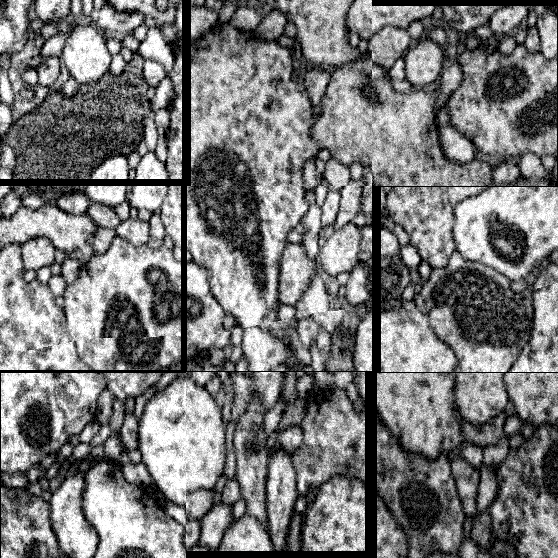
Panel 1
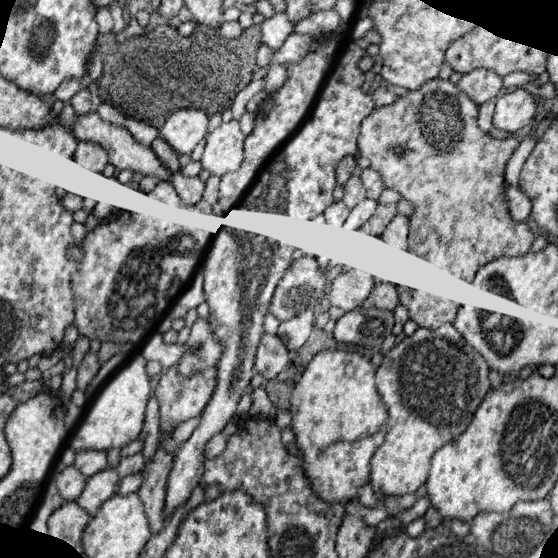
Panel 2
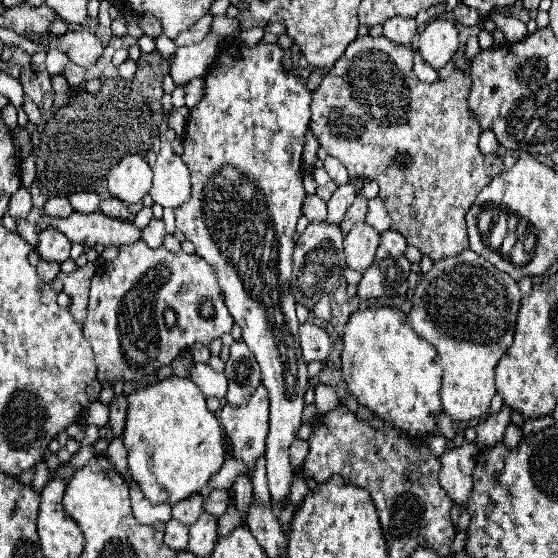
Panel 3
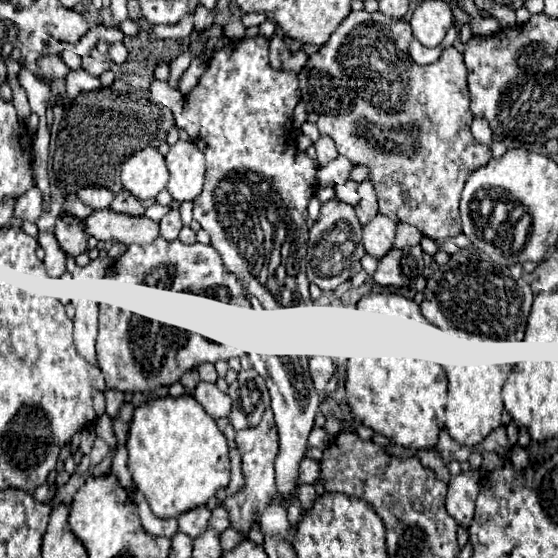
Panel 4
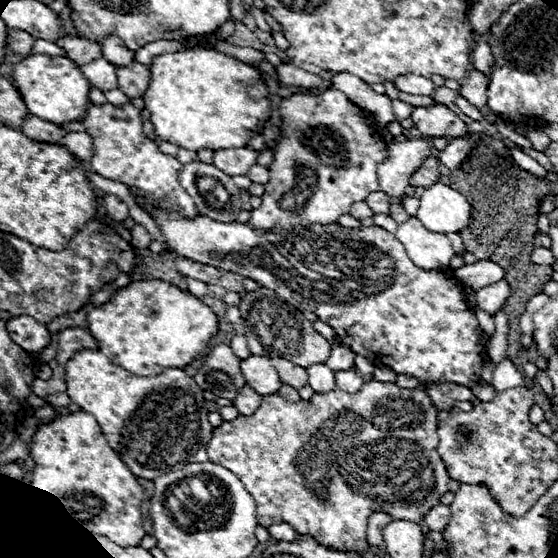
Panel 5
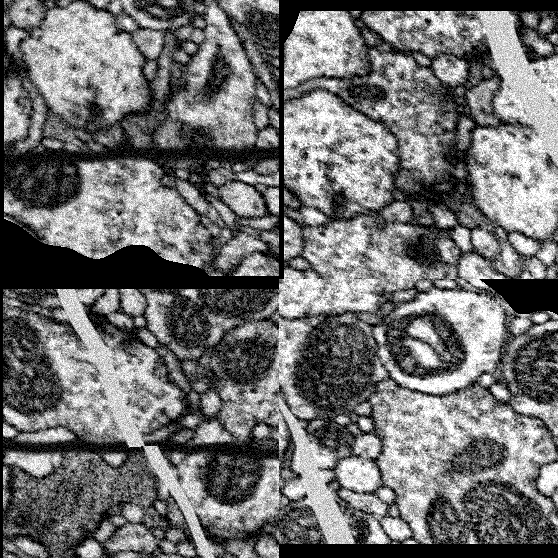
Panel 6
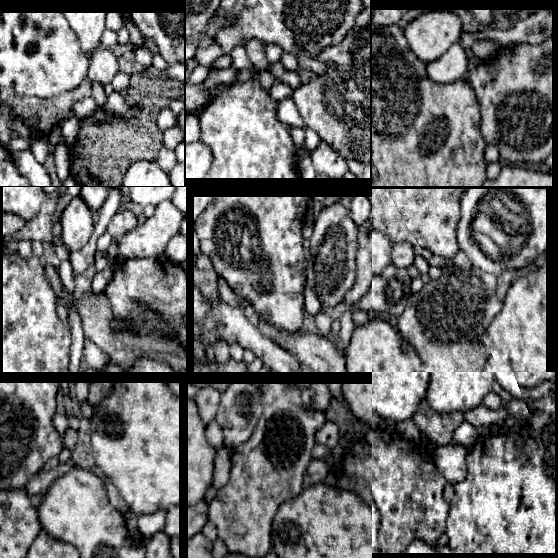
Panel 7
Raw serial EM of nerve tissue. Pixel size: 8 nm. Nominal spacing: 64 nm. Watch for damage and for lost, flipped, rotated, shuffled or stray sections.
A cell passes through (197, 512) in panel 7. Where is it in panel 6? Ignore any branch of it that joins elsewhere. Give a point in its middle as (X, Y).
(28, 11)

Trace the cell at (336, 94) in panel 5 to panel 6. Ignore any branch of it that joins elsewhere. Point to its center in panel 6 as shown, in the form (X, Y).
(208, 130)

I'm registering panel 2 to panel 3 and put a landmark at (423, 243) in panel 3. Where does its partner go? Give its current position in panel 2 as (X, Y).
(417, 307)

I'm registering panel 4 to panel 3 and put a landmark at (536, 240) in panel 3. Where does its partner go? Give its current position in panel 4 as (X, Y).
(527, 226)

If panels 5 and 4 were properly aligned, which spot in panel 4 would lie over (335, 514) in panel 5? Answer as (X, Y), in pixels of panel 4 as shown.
(443, 95)

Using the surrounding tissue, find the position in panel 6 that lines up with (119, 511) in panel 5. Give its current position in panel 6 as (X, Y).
(379, 279)

